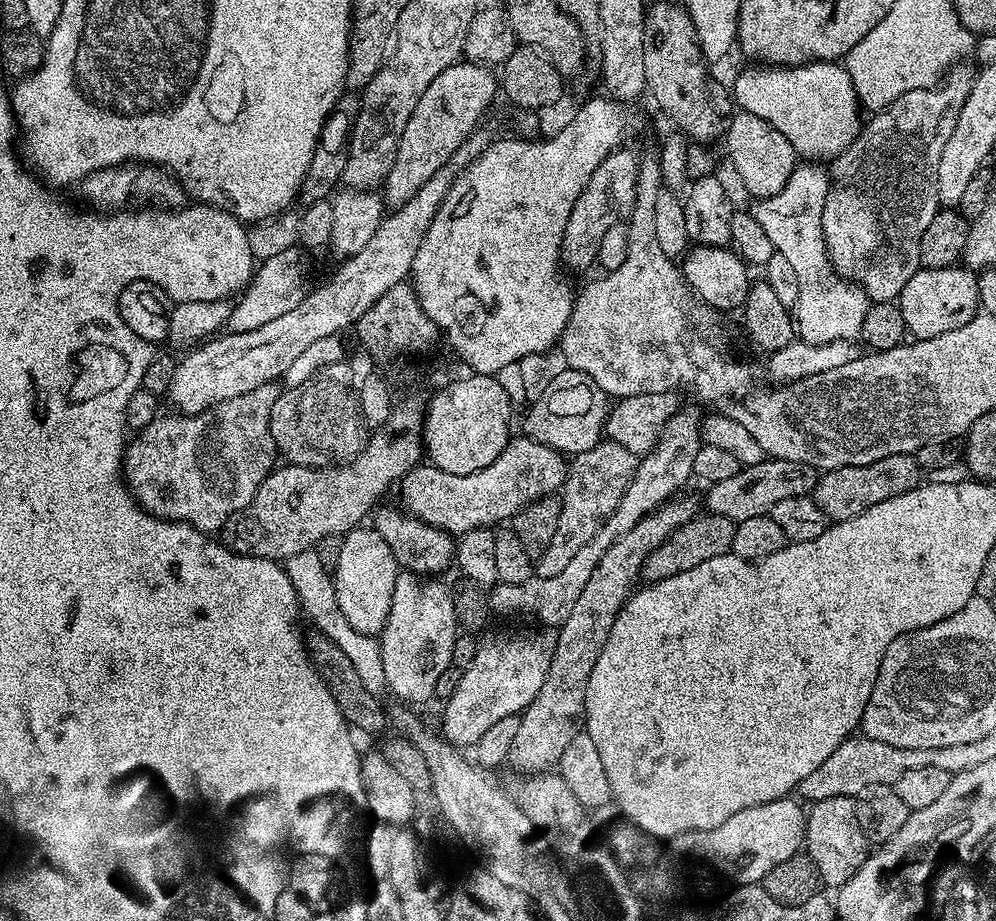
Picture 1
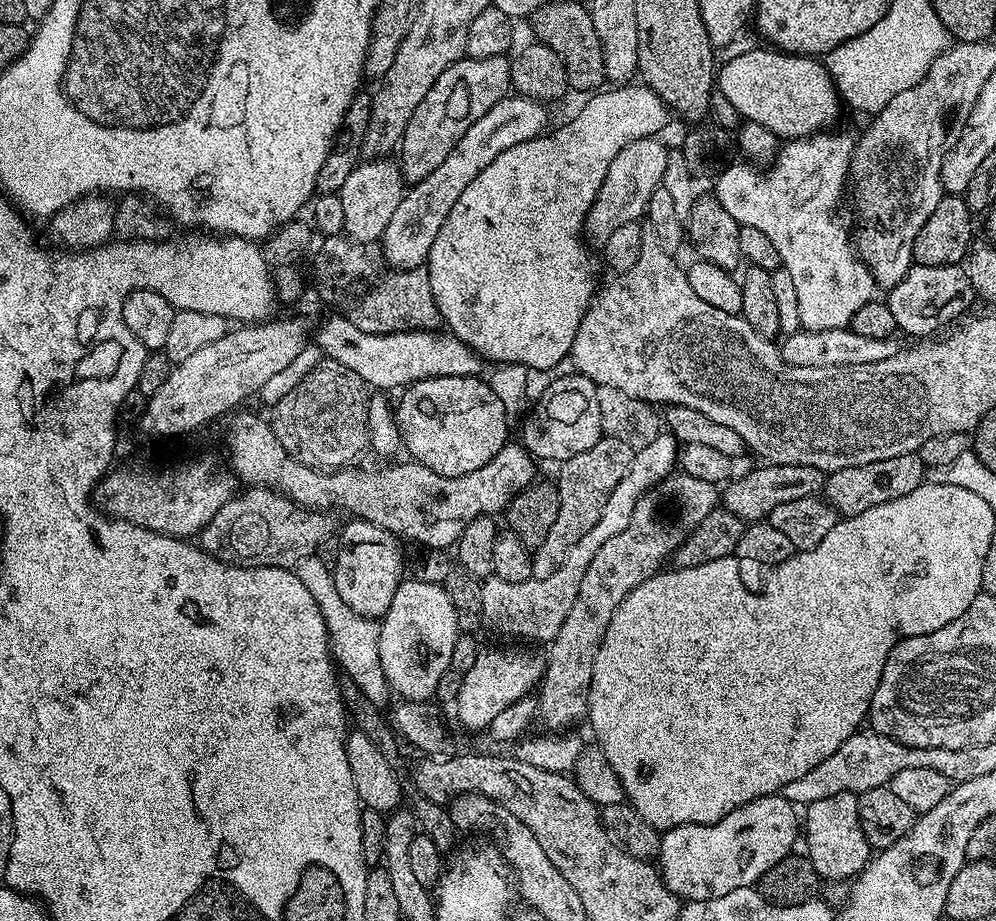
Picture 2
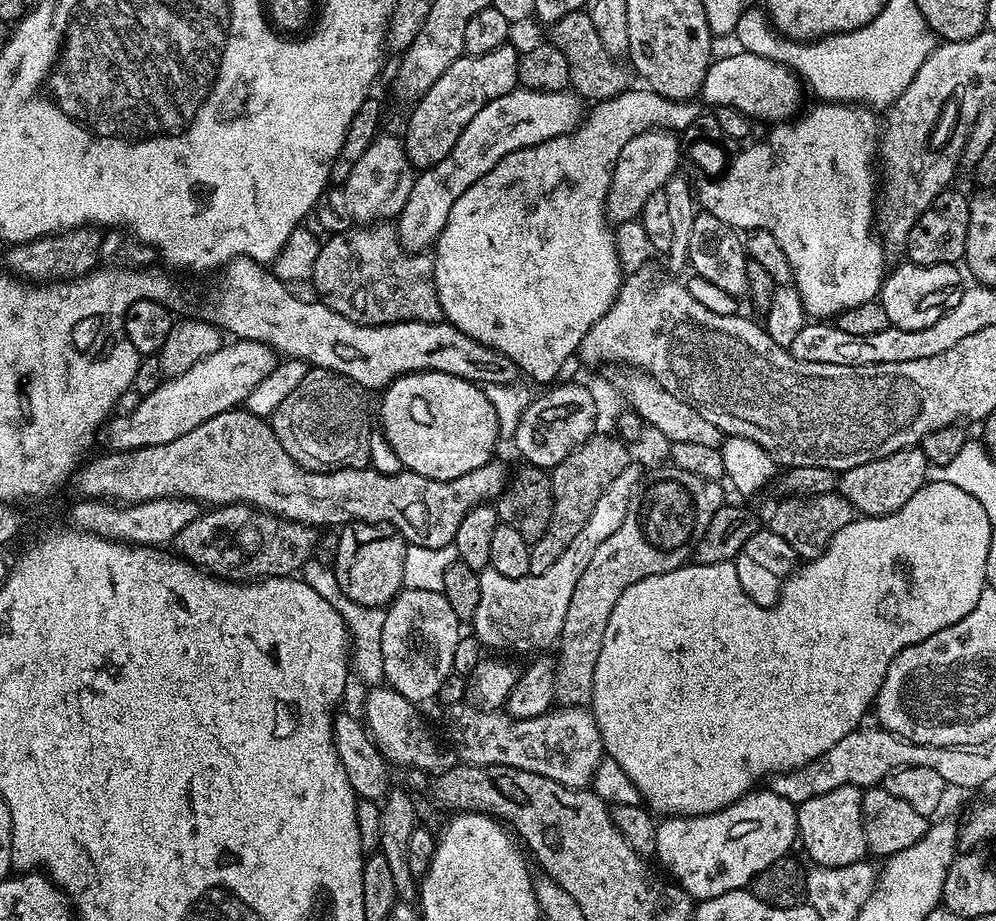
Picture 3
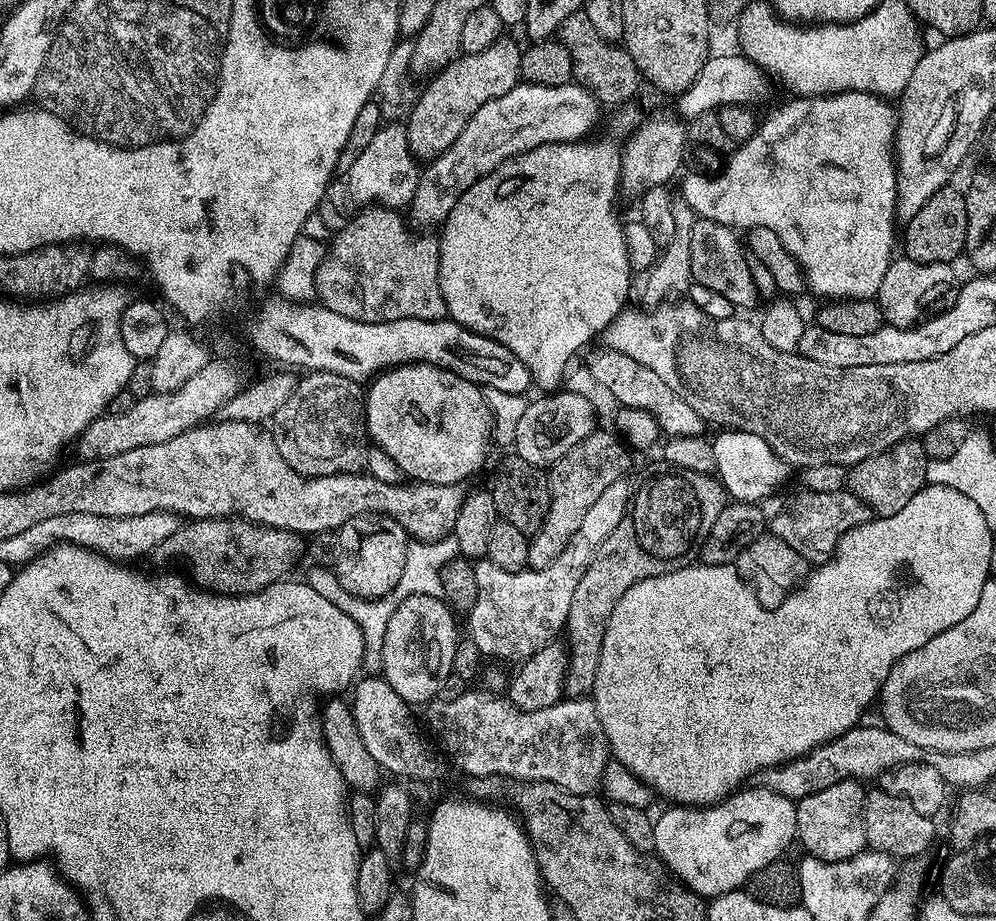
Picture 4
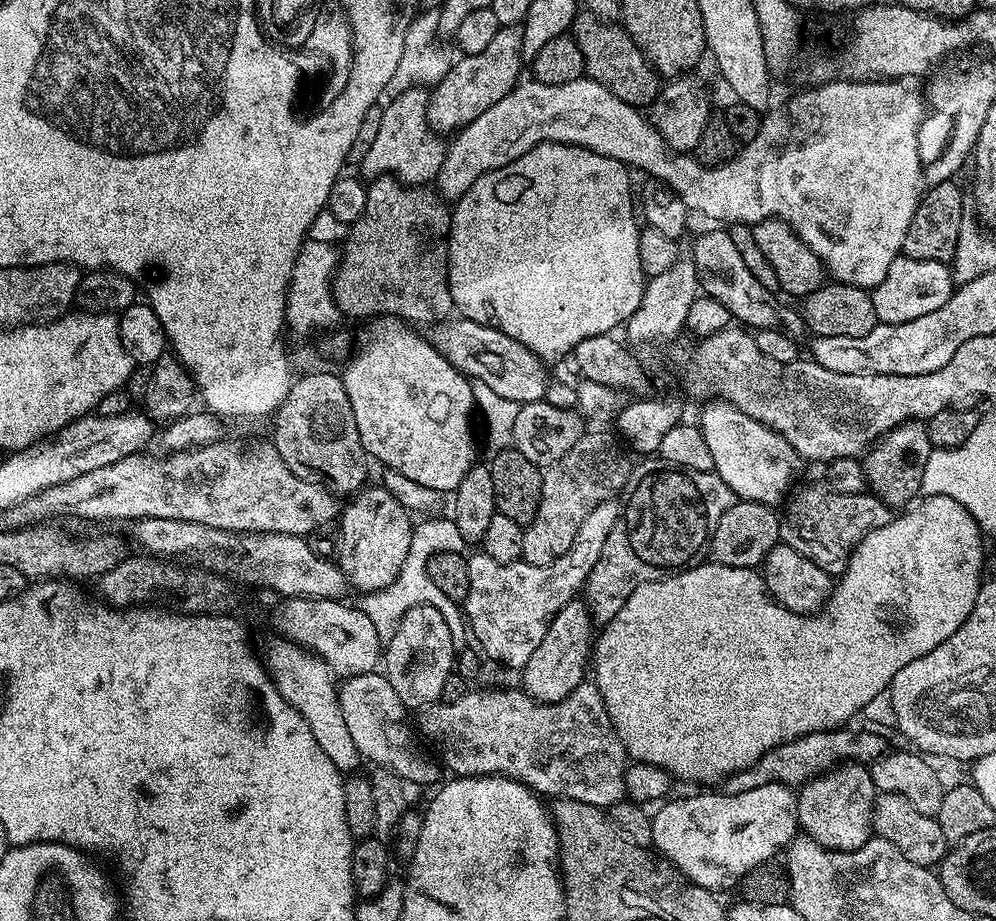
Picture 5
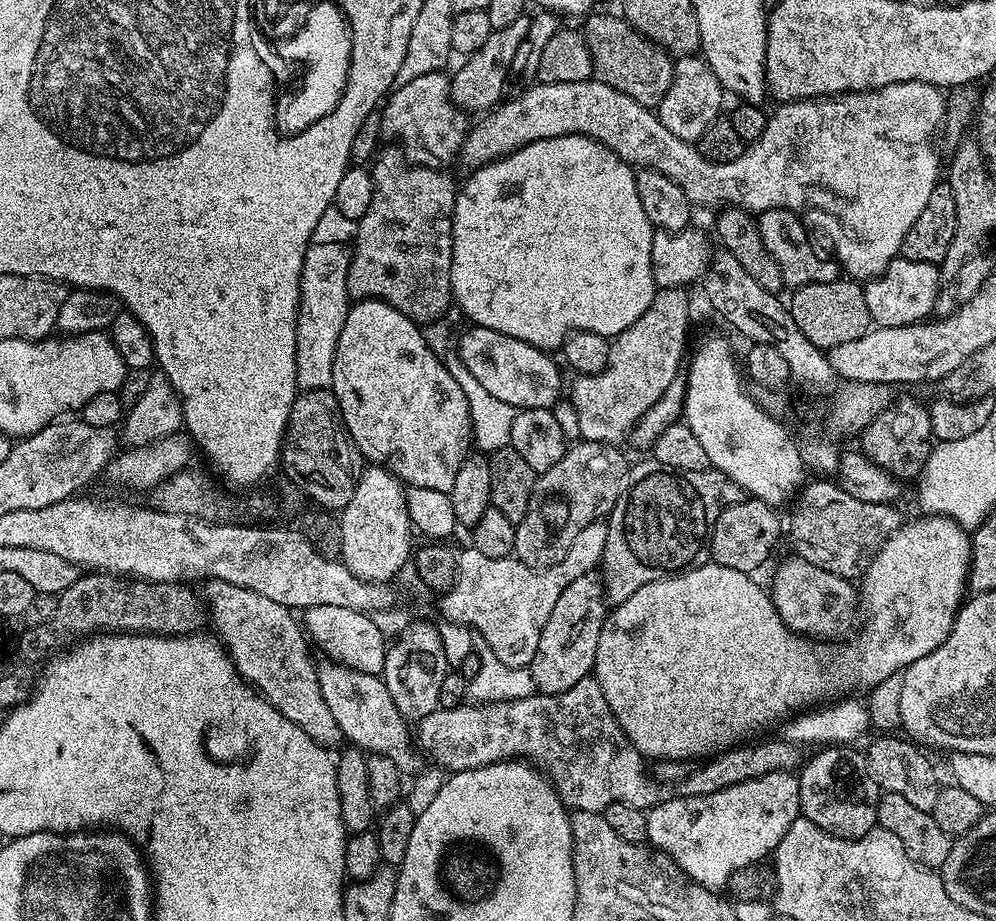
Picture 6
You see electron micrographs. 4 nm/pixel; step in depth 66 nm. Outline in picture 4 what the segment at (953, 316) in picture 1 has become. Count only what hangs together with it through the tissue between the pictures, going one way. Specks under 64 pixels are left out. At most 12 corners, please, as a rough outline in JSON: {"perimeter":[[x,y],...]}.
{"perimeter":[[893,259],[874,297],[911,328],[956,300],[952,264]]}

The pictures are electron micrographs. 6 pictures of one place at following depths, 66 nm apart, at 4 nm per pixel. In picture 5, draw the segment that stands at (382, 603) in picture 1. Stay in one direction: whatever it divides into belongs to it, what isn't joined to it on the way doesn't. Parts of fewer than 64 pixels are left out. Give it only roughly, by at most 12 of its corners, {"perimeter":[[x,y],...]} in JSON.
{"perimeter":[[383,486],[338,516],[338,563],[361,593],[390,586],[413,517]]}

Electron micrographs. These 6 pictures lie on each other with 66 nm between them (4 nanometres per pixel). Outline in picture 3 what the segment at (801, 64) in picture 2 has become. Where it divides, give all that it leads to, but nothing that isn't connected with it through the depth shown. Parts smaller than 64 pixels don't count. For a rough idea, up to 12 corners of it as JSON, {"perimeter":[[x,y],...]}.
{"perimeter":[[736,50],[707,68],[700,96],[752,120],[799,111],[799,77]]}

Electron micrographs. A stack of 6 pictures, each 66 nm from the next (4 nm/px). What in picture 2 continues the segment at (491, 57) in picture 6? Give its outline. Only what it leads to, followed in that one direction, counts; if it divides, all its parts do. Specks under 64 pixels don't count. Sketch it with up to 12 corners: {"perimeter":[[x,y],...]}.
{"perimeter":[[508,56],[456,60],[418,102],[398,145],[422,182],[509,95]]}

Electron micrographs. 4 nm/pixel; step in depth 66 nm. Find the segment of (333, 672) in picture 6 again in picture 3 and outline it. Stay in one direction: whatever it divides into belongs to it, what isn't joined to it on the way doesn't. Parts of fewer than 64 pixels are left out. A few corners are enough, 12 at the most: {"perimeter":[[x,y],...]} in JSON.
{"perimeter":[[387,686],[367,689],[362,723],[389,765],[453,767],[417,705]]}

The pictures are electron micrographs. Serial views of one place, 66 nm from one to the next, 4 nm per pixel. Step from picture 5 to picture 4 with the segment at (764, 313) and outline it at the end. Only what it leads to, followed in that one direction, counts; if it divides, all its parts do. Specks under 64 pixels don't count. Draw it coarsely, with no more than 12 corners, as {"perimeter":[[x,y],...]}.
{"perimeter":[[697,219],[695,283],[736,310],[758,293],[736,228]]}

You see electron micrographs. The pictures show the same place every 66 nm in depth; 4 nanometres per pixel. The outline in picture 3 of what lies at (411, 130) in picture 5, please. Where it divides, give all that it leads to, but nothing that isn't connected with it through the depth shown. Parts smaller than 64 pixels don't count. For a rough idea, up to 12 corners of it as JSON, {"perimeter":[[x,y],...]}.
{"perimeter":[[377,135],[343,182],[360,226],[400,215],[417,173],[399,135]]}

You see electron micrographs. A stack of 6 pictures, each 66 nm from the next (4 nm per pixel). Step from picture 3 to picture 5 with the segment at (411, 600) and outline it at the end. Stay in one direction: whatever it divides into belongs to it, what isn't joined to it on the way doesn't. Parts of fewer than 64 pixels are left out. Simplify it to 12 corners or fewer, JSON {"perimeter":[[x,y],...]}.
{"perimeter":[[414,606],[382,652],[405,709],[440,700],[457,655],[446,618]]}

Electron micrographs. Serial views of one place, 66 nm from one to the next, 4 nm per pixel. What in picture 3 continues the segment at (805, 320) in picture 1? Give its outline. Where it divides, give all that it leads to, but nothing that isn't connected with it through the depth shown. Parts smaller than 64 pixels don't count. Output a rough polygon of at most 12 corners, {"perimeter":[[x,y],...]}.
{"perimeter":[[867,106],[773,123],[698,188],[761,228],[805,313],[876,300],[886,253]]}

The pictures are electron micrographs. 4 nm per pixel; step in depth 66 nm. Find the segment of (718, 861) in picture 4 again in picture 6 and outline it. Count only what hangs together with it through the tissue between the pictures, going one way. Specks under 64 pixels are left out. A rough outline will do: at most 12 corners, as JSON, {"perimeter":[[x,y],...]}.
{"perimeter":[[796,772],[647,809],[647,843],[720,890],[801,815]]}

